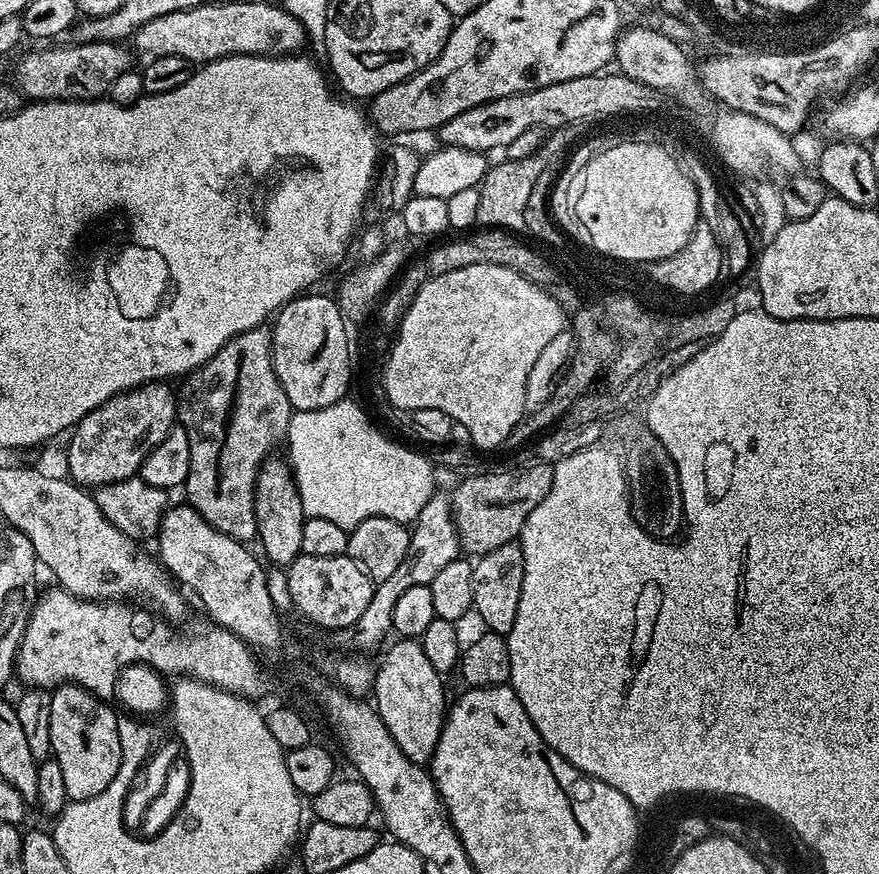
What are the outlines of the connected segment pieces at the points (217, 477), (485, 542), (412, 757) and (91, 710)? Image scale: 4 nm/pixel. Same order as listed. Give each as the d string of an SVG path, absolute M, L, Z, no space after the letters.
M267 327L251 328L242 334L238 334L234 339L228 340L222 346L222 350L218 350L218 354L214 354L196 371L188 373L184 384L178 388L178 399L176 401L176 414L178 417L179 427L186 430L186 438L190 438L190 470L182 485L182 492L185 492L187 503L192 505L194 510L198 510L198 514L202 514L202 518L206 518L206 522L210 522L210 526L214 526L214 530L222 530L222 534L230 534L230 538L252 542L257 539L256 535L256 515L254 514L254 498L256 497L256 473L260 470L260 465L269 459L272 447L276 443L283 441L288 434L288 423L294 411L292 404L286 398L286 390L282 390L282 386L278 382L278 374L272 365L272 333Z
M532 462L529 468L512 468L509 472L480 472L477 476L468 476L453 492L450 492L452 514L455 517L460 547L465 553L479 558L503 544L513 543L524 529L526 518L546 494L550 494L553 465Z
M396 638L393 641L393 644L381 654L380 661L378 659L375 661L376 677L372 683L370 700L376 713L382 718L382 722L386 722L386 730L390 730L394 742L398 742L402 754L406 754L406 758L412 764L424 766L432 759L440 731L444 725L446 715L446 700L444 704L445 677L438 670L434 670L434 665L426 659L426 650L422 650L419 639Z
M61 684L50 692L50 746L51 755L62 769L62 779L66 785L69 801L94 798L94 794L102 794L114 774L118 774L118 766L122 766L122 742L118 742L118 722L120 716L111 708L107 699L87 692L77 684Z

